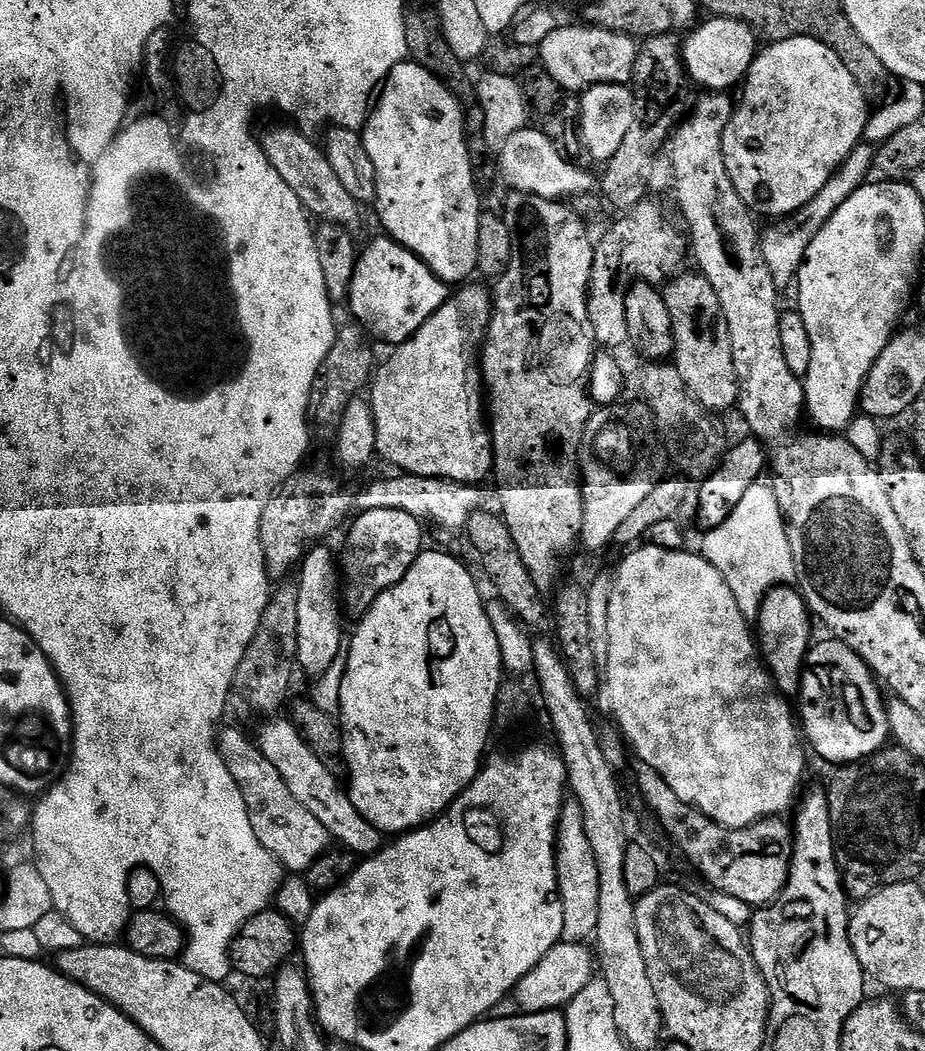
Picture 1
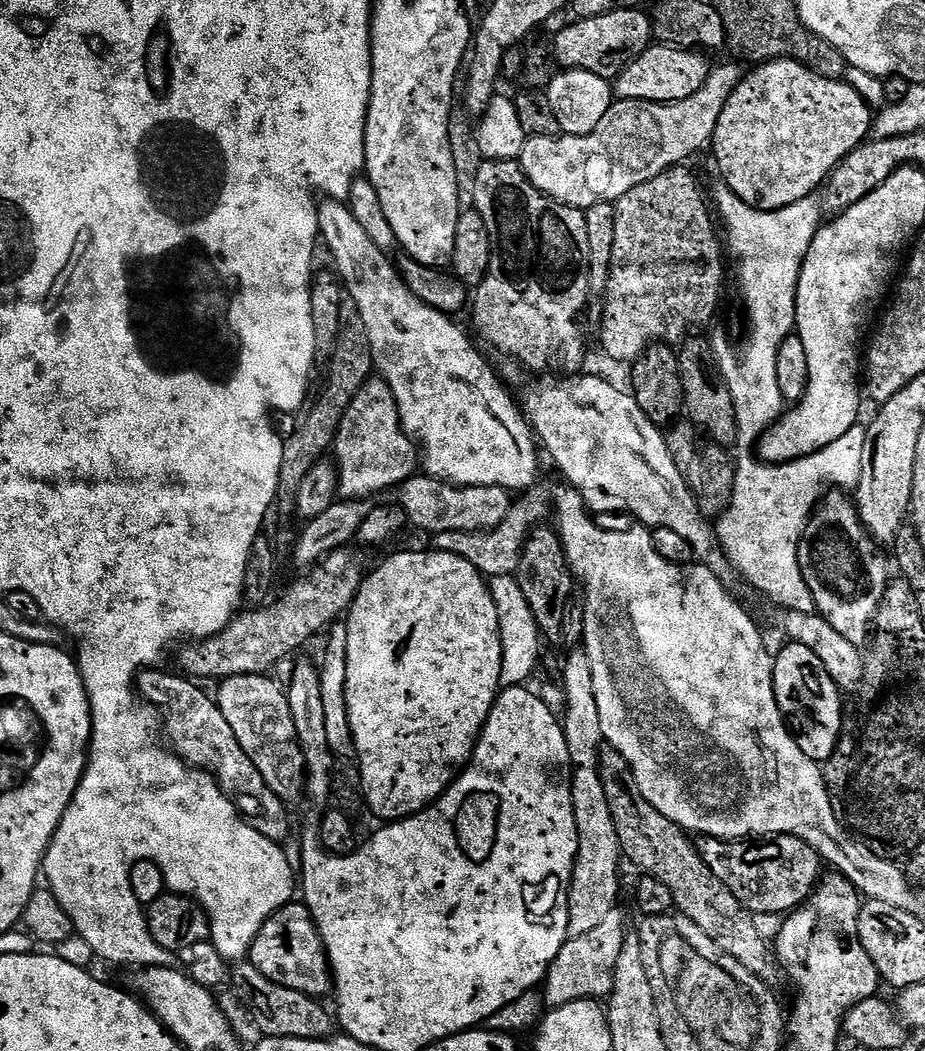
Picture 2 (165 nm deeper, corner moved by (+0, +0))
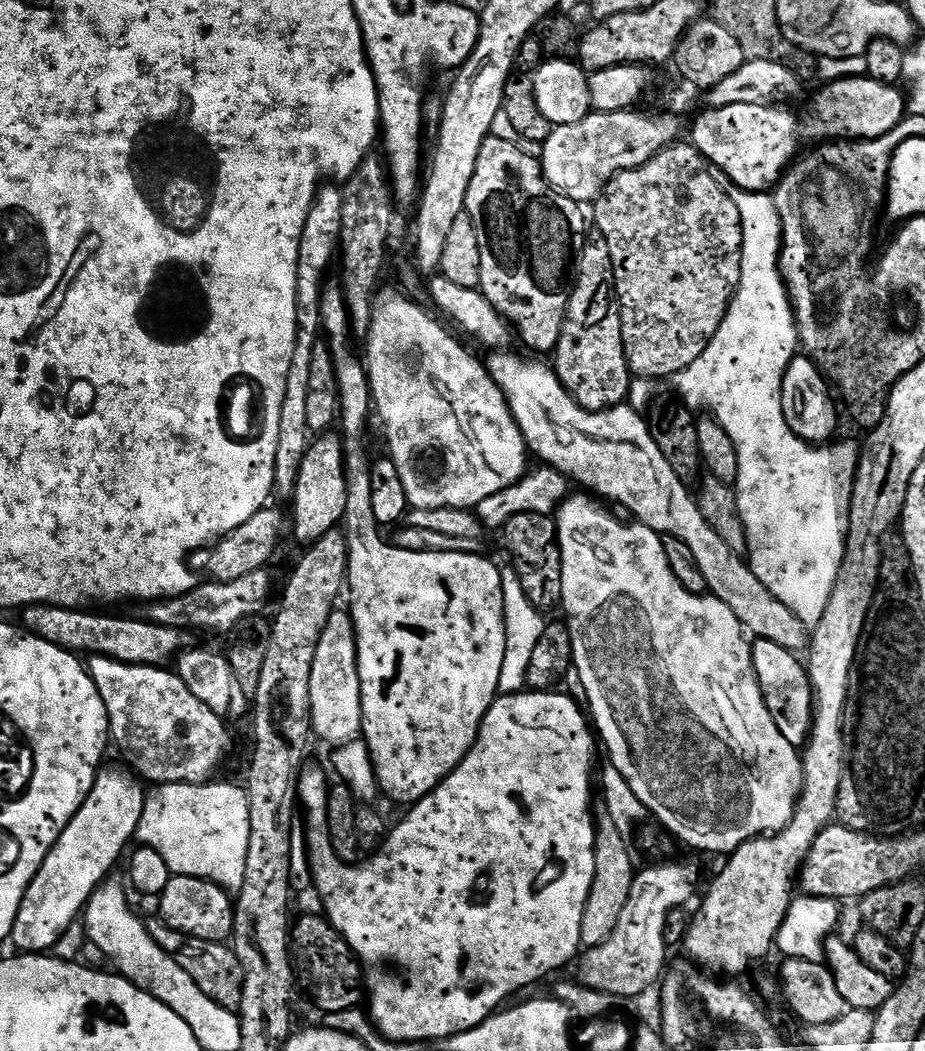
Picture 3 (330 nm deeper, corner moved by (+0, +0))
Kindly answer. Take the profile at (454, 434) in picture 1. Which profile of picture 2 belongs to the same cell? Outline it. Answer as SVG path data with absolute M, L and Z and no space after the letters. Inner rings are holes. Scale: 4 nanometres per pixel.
M370 378L358 394L354 394L354 402L350 402L336 431L335 452L338 492L345 500L364 500L387 488L399 489L401 484L417 475L418 445L400 427L400 415L385 380Z

